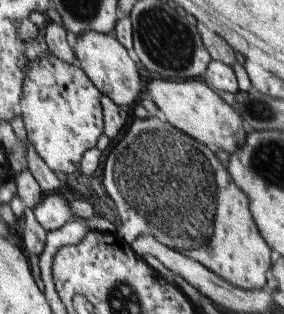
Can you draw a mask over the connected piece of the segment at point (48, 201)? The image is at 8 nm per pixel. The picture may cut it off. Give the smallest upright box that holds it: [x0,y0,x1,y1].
[33,194,75,232]

